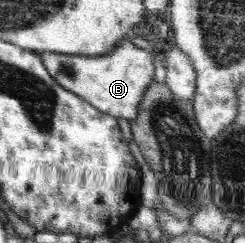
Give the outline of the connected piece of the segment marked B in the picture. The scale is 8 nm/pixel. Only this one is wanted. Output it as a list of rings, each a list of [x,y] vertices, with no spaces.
[[[128,38],[117,45],[113,52],[101,56],[46,52],[41,57],[45,68],[68,91],[87,99],[105,114],[130,122],[137,120],[139,104],[153,81],[153,58],[149,52],[133,46]]]

